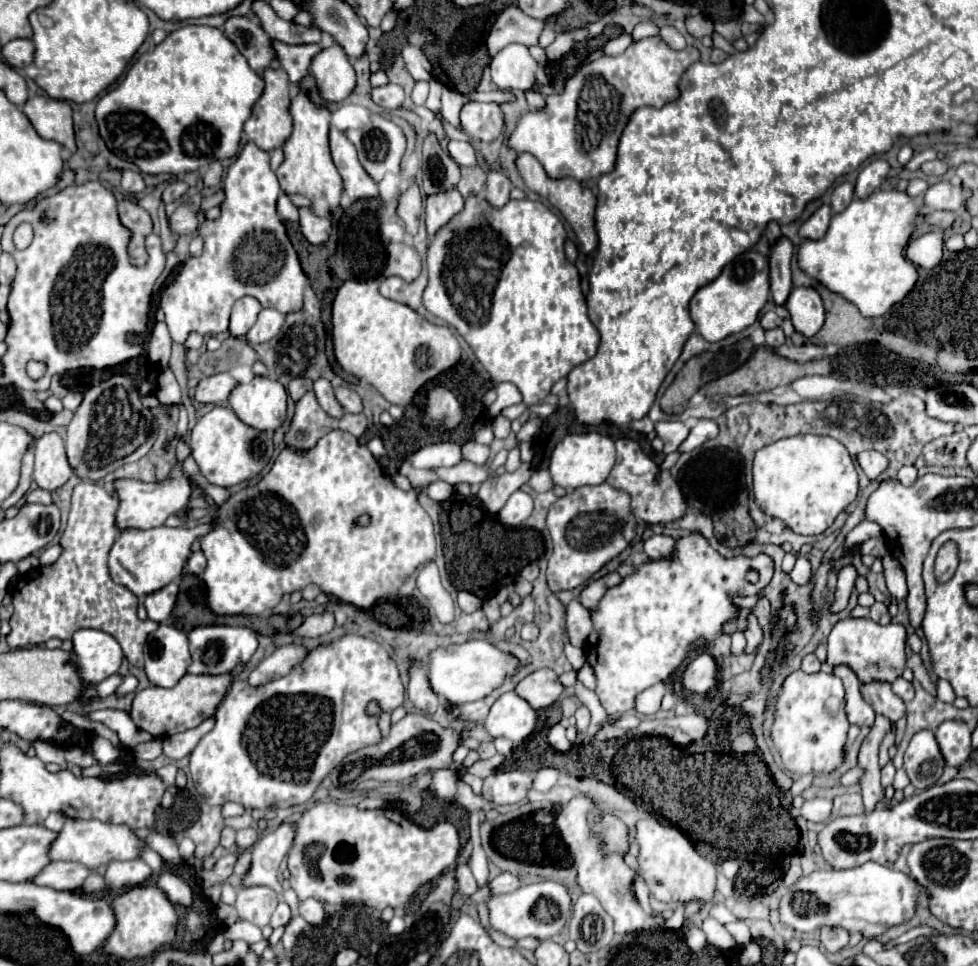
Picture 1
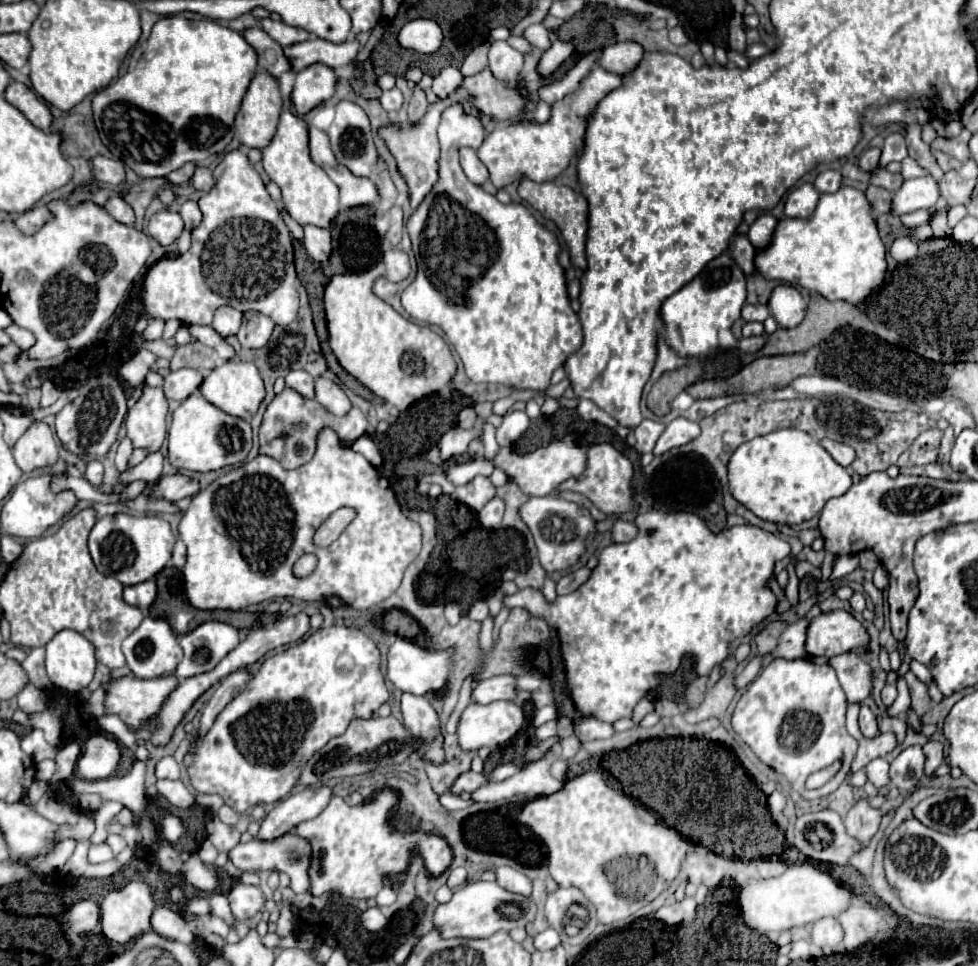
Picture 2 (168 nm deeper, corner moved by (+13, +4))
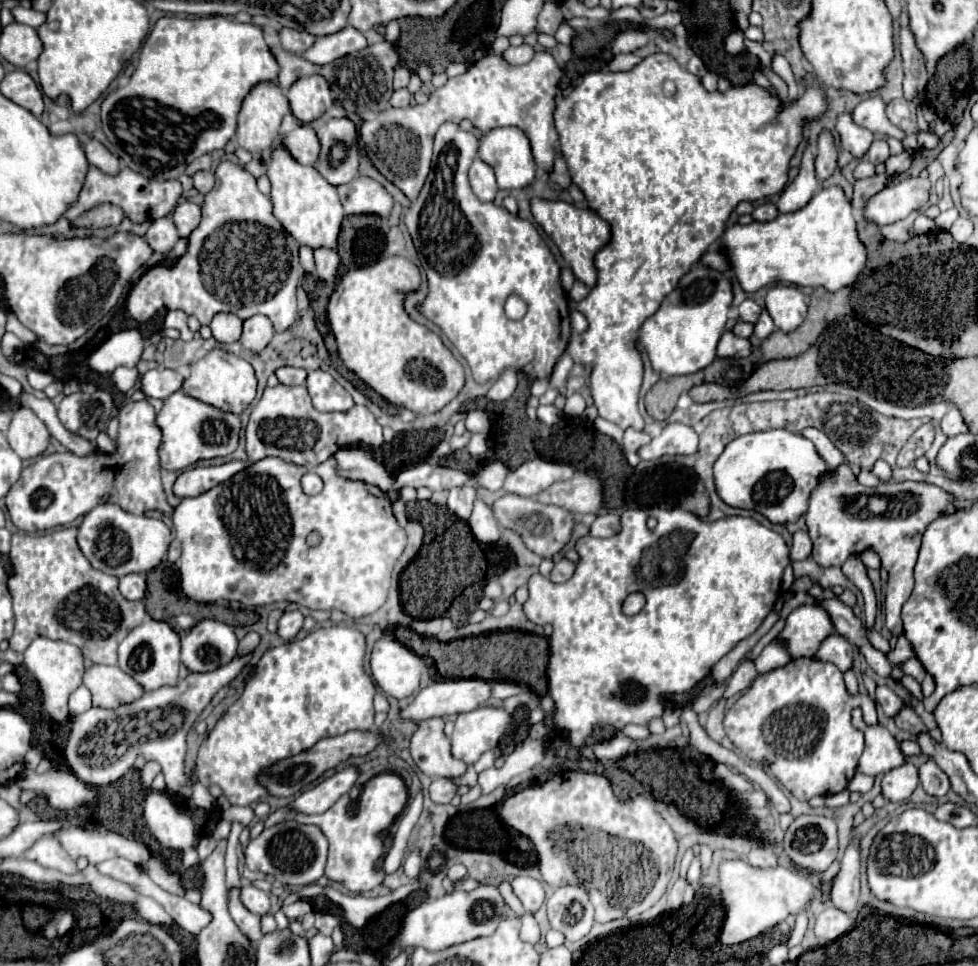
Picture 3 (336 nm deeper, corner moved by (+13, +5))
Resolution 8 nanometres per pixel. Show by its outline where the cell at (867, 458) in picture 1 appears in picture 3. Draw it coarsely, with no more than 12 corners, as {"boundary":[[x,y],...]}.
{"boundary":[[807,428],[801,432],[815,444],[831,468],[845,462],[843,454],[823,434],[823,430]]}

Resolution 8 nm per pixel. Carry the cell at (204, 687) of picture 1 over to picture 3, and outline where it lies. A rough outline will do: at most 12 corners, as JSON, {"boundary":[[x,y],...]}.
{"boundary":[[93,664],[83,686],[93,706],[117,708],[143,688],[119,666]]}

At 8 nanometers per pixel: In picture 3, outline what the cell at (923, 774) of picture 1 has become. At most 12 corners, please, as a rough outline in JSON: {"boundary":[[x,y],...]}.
{"boundary":[[885,772],[881,790],[903,802],[919,784],[917,772]]}

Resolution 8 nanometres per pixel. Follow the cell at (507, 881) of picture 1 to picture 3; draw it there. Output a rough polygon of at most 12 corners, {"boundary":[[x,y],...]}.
{"boundary":[[519,876],[511,882],[529,914],[545,900],[539,880]]}

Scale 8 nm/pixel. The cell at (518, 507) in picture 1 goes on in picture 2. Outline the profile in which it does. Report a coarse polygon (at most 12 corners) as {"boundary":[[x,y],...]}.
{"boundary":[[493,497],[481,511],[485,529],[499,529],[505,501]]}

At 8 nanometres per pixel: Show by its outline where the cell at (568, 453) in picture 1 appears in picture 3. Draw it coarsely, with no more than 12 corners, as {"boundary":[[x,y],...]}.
{"boundary":[[533,458],[507,476],[503,490],[535,496],[569,480],[569,464]]}

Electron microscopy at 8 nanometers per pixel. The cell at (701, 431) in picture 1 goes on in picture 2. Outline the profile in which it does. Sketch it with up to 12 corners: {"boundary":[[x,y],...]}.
{"boundary":[[677,417],[659,437],[653,453],[693,441],[701,429]]}

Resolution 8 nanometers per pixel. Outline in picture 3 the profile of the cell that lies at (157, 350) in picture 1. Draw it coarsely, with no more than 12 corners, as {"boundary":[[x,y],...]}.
{"boundary":[[171,310],[165,316],[165,328],[187,326],[183,310]]}

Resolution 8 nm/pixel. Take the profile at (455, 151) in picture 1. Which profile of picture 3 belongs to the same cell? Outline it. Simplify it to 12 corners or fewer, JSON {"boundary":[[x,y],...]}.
{"boundary":[[477,158],[469,168],[469,180],[481,202],[493,202],[495,172]]}

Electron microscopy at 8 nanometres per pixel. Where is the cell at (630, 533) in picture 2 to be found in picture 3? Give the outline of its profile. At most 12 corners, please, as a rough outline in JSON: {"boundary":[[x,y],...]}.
{"boundary":[[601,514],[589,526],[591,536],[609,538],[619,532],[617,514]]}

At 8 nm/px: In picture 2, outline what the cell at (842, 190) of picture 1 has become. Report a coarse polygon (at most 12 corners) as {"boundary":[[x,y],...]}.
{"boundary":[[835,169],[817,175],[819,193],[835,193],[843,175]]}

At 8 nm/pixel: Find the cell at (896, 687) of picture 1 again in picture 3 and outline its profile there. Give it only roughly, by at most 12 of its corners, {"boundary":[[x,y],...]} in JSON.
{"boundary":[[877,686],[875,702],[895,718],[905,708],[889,686]]}

